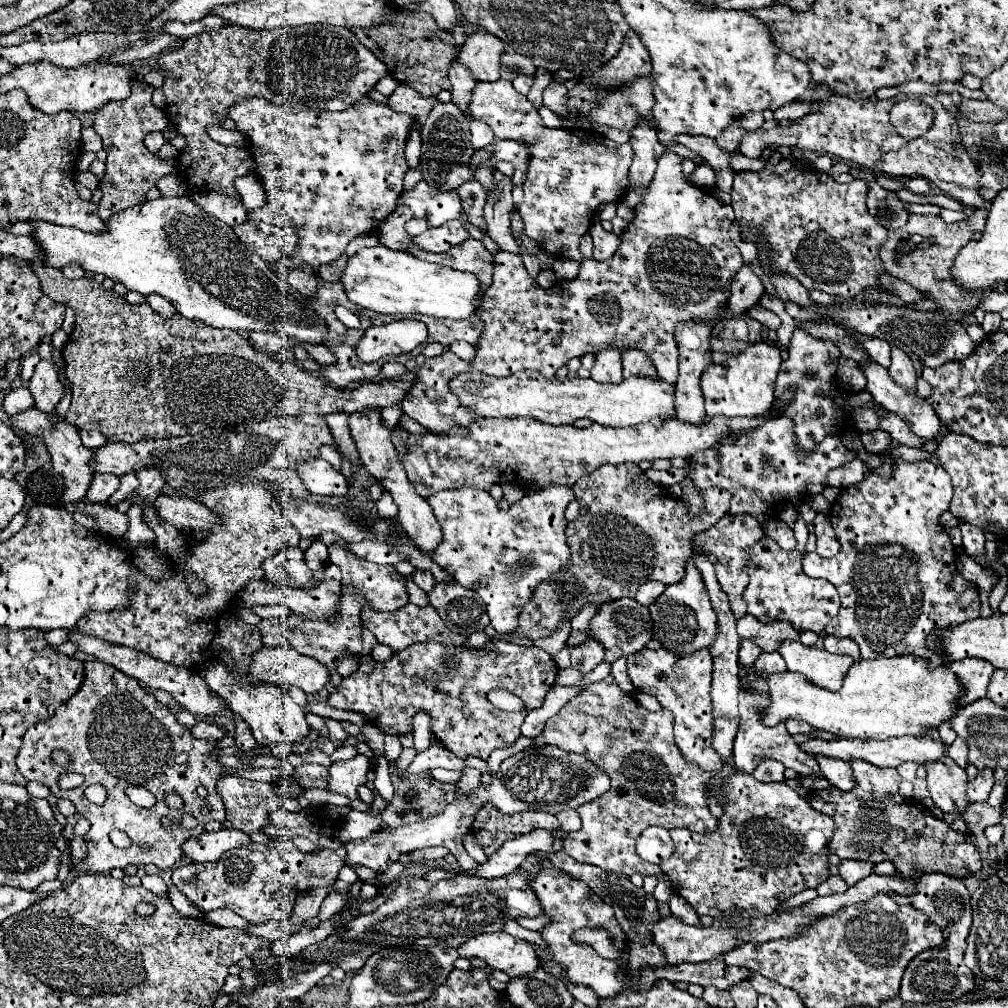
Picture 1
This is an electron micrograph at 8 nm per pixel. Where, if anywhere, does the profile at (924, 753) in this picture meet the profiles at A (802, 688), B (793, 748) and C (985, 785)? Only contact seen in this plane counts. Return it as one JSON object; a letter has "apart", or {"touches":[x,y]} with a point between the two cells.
{"A":{"touches":[881,739]},"B":{"touches":[804,750]},"C":"apart"}

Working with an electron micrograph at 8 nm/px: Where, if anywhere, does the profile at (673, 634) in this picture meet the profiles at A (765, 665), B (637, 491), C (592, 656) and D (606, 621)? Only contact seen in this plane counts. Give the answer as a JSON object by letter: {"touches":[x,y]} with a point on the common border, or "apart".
{"A":"apart","B":{"touches":[683,574]},"C":"apart","D":{"touches":[652,621]}}

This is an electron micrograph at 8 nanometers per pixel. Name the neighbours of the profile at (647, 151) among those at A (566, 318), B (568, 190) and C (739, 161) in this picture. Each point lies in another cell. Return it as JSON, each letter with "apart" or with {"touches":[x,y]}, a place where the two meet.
{"A":{"touches":[656,168]},"B":{"touches":[630,164]},"C":"apart"}

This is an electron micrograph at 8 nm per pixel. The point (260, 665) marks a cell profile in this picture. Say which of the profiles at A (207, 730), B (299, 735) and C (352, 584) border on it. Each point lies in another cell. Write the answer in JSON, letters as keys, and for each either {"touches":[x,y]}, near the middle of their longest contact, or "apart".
{"A":"apart","B":{"touches":[269,683]},"C":{"touches":[302,654]}}

